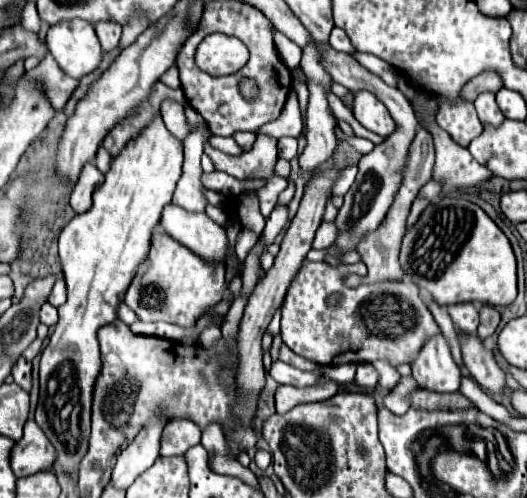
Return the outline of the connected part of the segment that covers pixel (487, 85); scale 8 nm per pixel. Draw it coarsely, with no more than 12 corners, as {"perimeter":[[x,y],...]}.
{"perimeter":[[482,72],[460,92],[460,98],[474,102],[482,92],[498,92],[502,80],[496,72]]}

